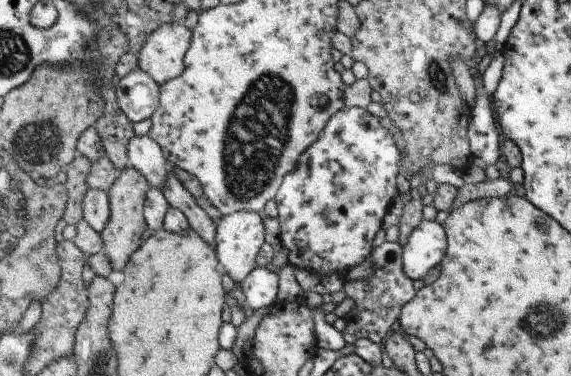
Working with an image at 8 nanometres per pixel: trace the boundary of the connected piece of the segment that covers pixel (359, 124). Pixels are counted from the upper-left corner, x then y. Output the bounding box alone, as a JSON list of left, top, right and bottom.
[275,107,402,280]

